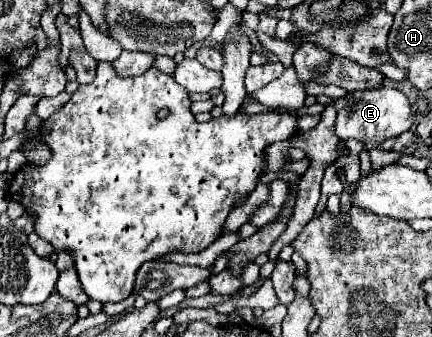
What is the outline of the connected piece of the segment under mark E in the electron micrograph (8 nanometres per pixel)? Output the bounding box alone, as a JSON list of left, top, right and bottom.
[335,88,415,144]

